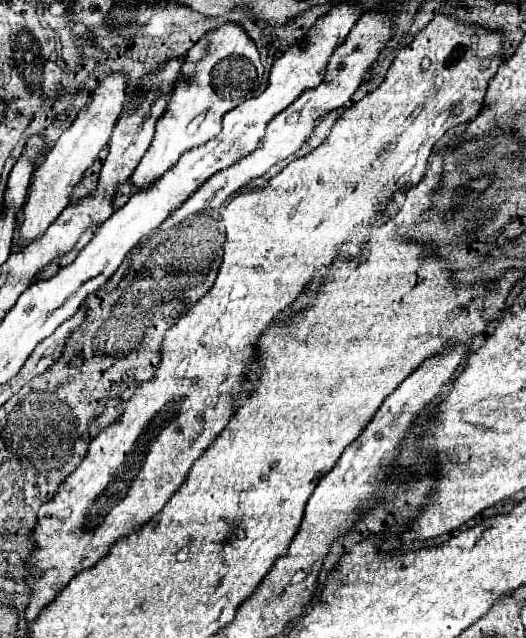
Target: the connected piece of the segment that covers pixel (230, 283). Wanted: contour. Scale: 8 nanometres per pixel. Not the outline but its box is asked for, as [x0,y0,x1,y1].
[26,16,502,622]

